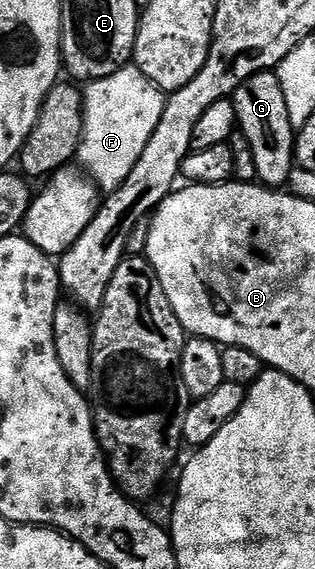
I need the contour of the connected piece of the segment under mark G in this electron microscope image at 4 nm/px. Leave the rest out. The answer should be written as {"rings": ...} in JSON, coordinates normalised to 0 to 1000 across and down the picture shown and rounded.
{"rings":[[[873,127],[813,128],[794,139],[771,142],[743,165],[749,186],[749,218],[771,234],[781,251],[794,251],[794,265],[806,265],[806,301],[813,318],[841,329],[911,327],[940,279],[940,236],[933,214],[921,209],[921,195],[908,195],[908,167],[895,167],[895,146]]]}

